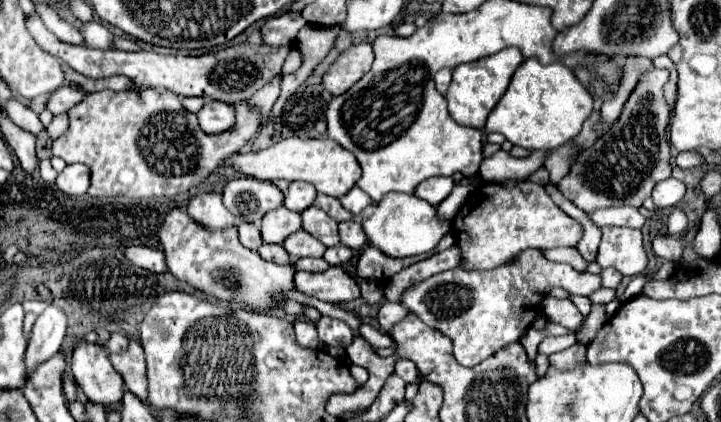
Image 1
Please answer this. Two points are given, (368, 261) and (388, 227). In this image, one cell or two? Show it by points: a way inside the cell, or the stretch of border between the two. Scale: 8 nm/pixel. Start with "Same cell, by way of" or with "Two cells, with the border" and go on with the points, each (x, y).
Two cells, with the border (369, 244), (378, 248), (383, 254), (393, 258), (406, 258), (416, 255), (420, 257)

